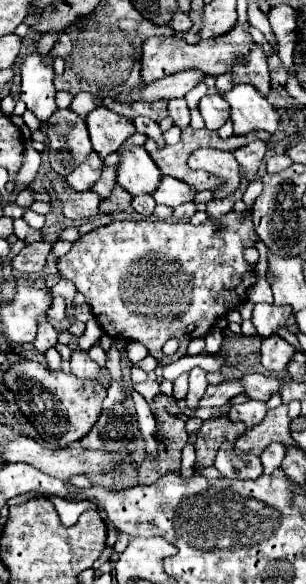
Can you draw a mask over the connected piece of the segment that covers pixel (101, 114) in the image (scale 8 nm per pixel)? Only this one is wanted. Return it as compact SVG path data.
M104 106L90 112L86 118L86 124L88 124L94 152L98 152L100 160L104 160L108 154L116 152L132 134L136 134L132 120L128 120Z

